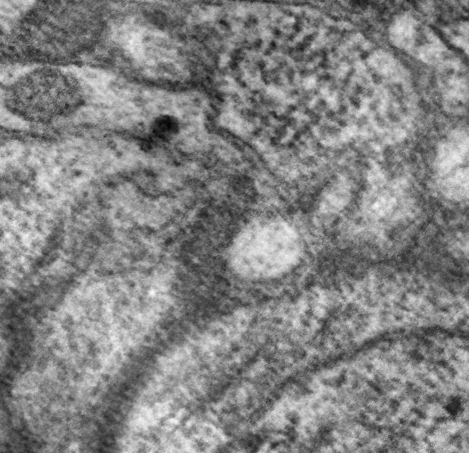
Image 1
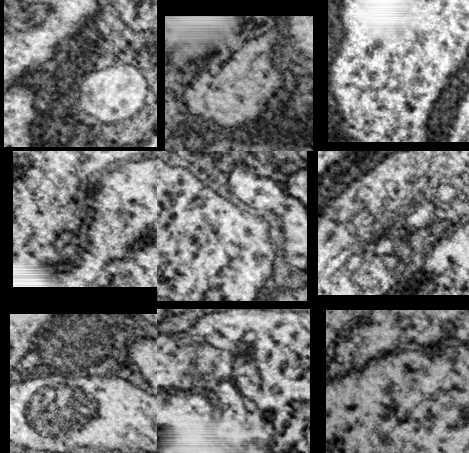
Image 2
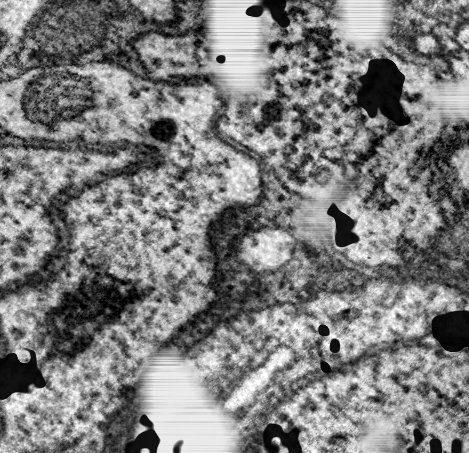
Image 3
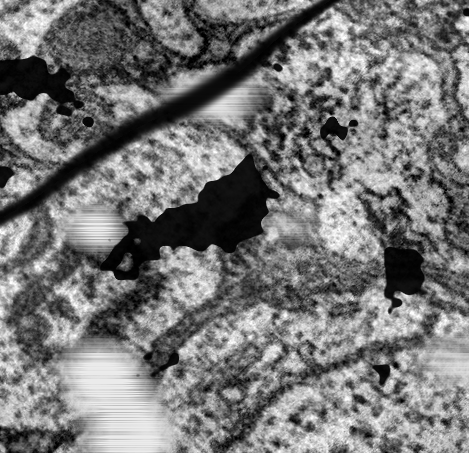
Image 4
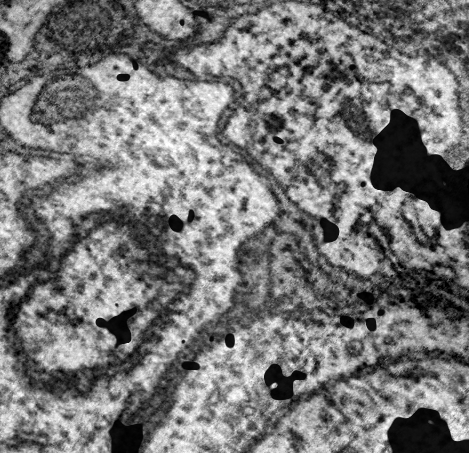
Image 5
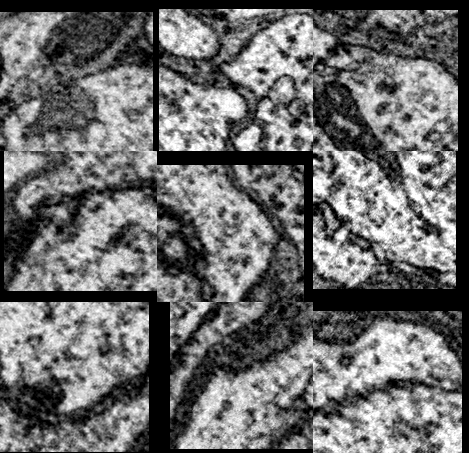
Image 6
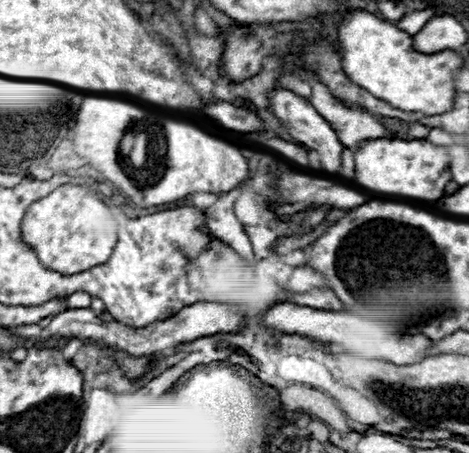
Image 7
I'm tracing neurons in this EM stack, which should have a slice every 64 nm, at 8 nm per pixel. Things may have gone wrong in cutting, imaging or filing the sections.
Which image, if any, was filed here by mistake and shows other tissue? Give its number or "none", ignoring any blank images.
7

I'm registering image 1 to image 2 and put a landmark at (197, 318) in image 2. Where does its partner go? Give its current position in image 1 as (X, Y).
(200, 10)

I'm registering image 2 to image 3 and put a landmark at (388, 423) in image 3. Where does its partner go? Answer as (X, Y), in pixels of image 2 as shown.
(401, 431)

